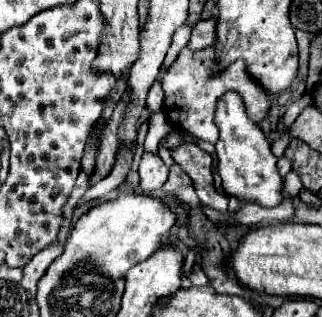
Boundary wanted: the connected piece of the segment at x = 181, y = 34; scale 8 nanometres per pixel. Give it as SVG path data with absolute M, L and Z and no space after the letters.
M188 22L180 28L180 30L176 30L176 34L174 34L174 38L172 38L172 44L170 44L170 48L168 48L168 54L166 54L166 60L164 60L164 64L162 64L162 68L160 68L160 74L158 74L158 80L162 80L164 78L164 74L166 74L166 70L174 64L174 60L176 60L176 56L178 56L178 52L188 44L188 40L190 40L190 32L192 32L192 26L188 26Z

